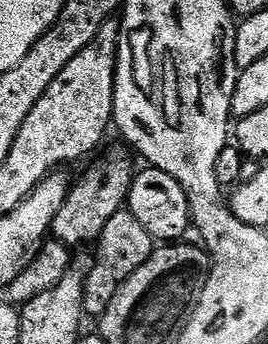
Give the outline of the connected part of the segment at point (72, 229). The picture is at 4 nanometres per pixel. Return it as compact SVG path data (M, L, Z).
M125 148L122 149L100 158L79 181L77 178L71 184L68 199L64 199L64 207L56 211L52 230L53 240L71 247L93 246L102 237L104 227L108 227L112 215L116 215L116 211L127 208L136 166L134 166L135 158Z

